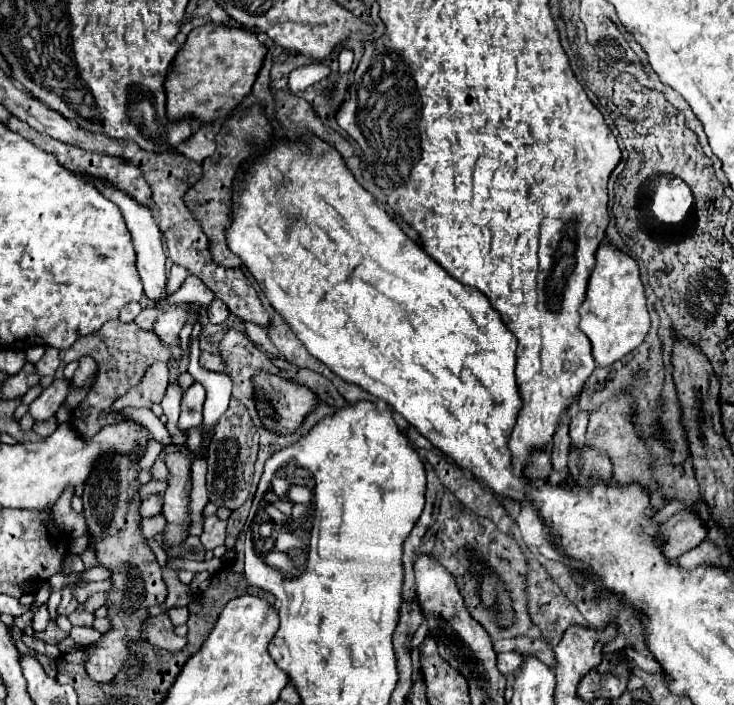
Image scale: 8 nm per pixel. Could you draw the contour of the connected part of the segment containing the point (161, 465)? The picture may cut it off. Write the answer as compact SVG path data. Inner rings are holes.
M159 456L157 458L157 462L155 462L155 466L151 468L151 472L153 472L153 480L169 480L169 470L167 470L167 466L165 466L165 462L163 462L163 456Z

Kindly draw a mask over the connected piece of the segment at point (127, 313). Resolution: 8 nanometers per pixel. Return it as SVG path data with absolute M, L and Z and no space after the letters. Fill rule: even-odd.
M131 302L122 308L119 314L119 320L122 322L132 322L135 320L141 310L142 308L138 302Z

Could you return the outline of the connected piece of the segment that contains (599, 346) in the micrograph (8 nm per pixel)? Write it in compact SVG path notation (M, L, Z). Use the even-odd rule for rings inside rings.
M609 242L599 246L595 252L595 268L589 276L585 300L579 306L579 316L579 328L589 338L593 346L593 358L599 366L611 366L643 342L651 320L645 306L645 288L641 284L635 258L617 250Z

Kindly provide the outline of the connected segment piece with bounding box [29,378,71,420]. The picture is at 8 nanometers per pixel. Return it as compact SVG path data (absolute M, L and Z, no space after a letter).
M55 378L51 386L47 386L29 406L29 412L35 420L47 420L51 418L57 408L65 402L69 392L69 380L67 378Z

